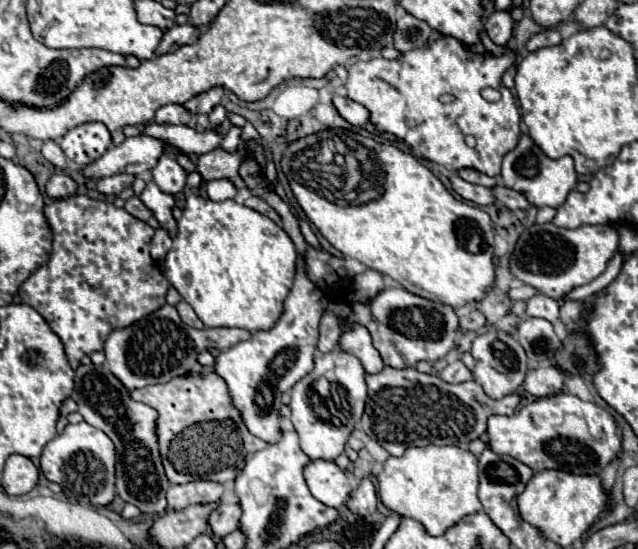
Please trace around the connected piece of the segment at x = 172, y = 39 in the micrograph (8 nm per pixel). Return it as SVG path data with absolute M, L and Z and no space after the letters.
M176 24L176 26L172 26L172 28L164 34L160 46L156 48L156 54L174 52L174 50L178 50L180 46L186 46L186 44L196 42L198 36L200 36L200 30L198 30L196 26L192 26L192 24L178 26L178 24Z

